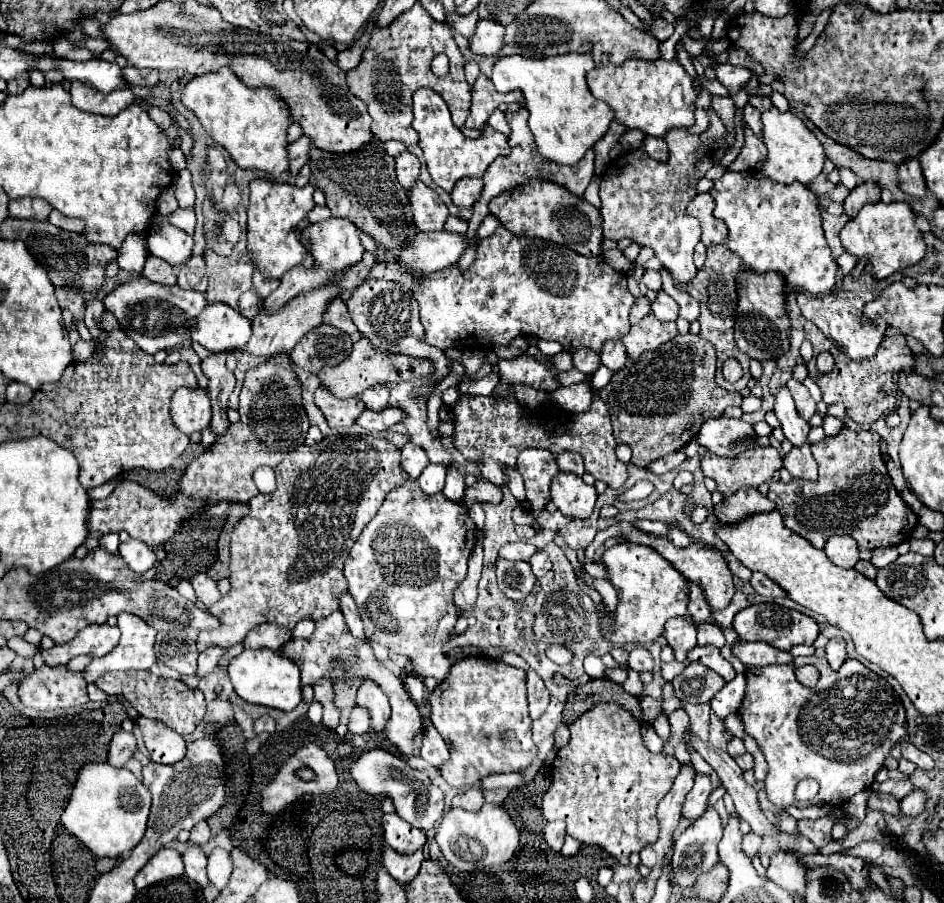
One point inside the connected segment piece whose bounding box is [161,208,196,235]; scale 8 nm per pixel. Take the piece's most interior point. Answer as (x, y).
(185, 219)

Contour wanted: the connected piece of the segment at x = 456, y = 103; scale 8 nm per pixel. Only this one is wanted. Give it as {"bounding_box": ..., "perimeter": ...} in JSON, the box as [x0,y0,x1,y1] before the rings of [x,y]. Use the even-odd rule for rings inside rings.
{"bounding_box":[347,2,471,146],"perimeter":[[[417,2],[411,10],[399,14],[389,26],[373,26],[371,42],[363,52],[363,58],[357,68],[347,72],[349,90],[359,96],[371,114],[371,132],[377,140],[389,142],[399,140],[405,146],[415,144],[417,136],[411,128],[413,122],[413,92],[417,88],[433,88],[447,102],[453,124],[461,128],[469,114],[471,106],[471,86],[463,74],[465,58],[455,44],[455,38],[445,22],[435,22],[427,10]],[[437,54],[447,54],[449,58],[449,74],[439,78],[431,72],[431,60]]]}

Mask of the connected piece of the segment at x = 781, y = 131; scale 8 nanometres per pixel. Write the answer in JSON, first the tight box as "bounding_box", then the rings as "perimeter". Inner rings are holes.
{"bounding_box":[759,106,825,184],"perimeter":[[[771,106],[761,114],[761,124],[763,124],[761,136],[767,146],[767,158],[759,162],[763,174],[773,182],[781,182],[781,184],[791,184],[795,180],[803,184],[811,184],[811,180],[823,170],[823,160],[825,160],[823,146],[815,138],[815,134],[803,124],[803,120],[793,110],[781,112],[775,106]]]}

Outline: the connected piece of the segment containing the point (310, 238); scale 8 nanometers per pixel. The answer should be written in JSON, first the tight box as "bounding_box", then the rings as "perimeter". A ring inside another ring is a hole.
{"bounding_box":[263,218,365,312],"perimeter":[[[327,218],[325,222],[319,222],[319,224],[309,224],[305,230],[303,230],[303,238],[305,238],[305,244],[311,252],[311,256],[315,258],[315,266],[311,270],[305,270],[305,268],[295,268],[295,270],[289,270],[283,278],[281,278],[281,284],[279,288],[267,296],[263,300],[263,310],[267,312],[277,312],[287,300],[291,300],[293,296],[297,296],[299,292],[307,292],[307,290],[313,290],[313,288],[319,288],[319,286],[325,286],[325,284],[331,284],[331,276],[339,270],[345,270],[347,266],[355,264],[361,260],[365,248],[361,246],[361,240],[359,240],[359,230],[357,226],[347,220],[347,218]]]}

